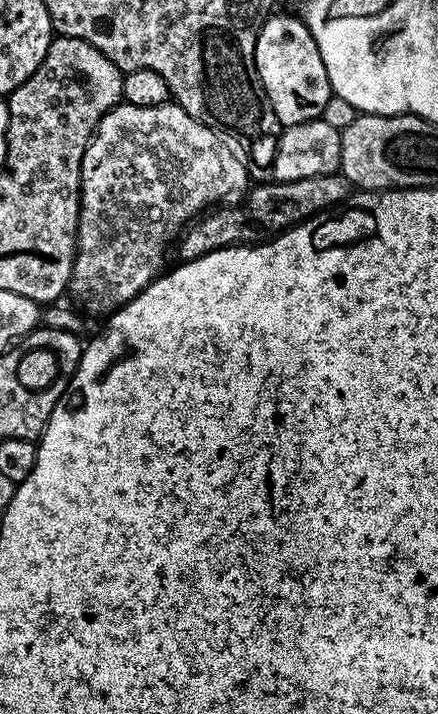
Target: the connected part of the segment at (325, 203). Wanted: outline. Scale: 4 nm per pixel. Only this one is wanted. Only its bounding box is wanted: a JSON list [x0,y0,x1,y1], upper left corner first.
[179,172,350,261]

